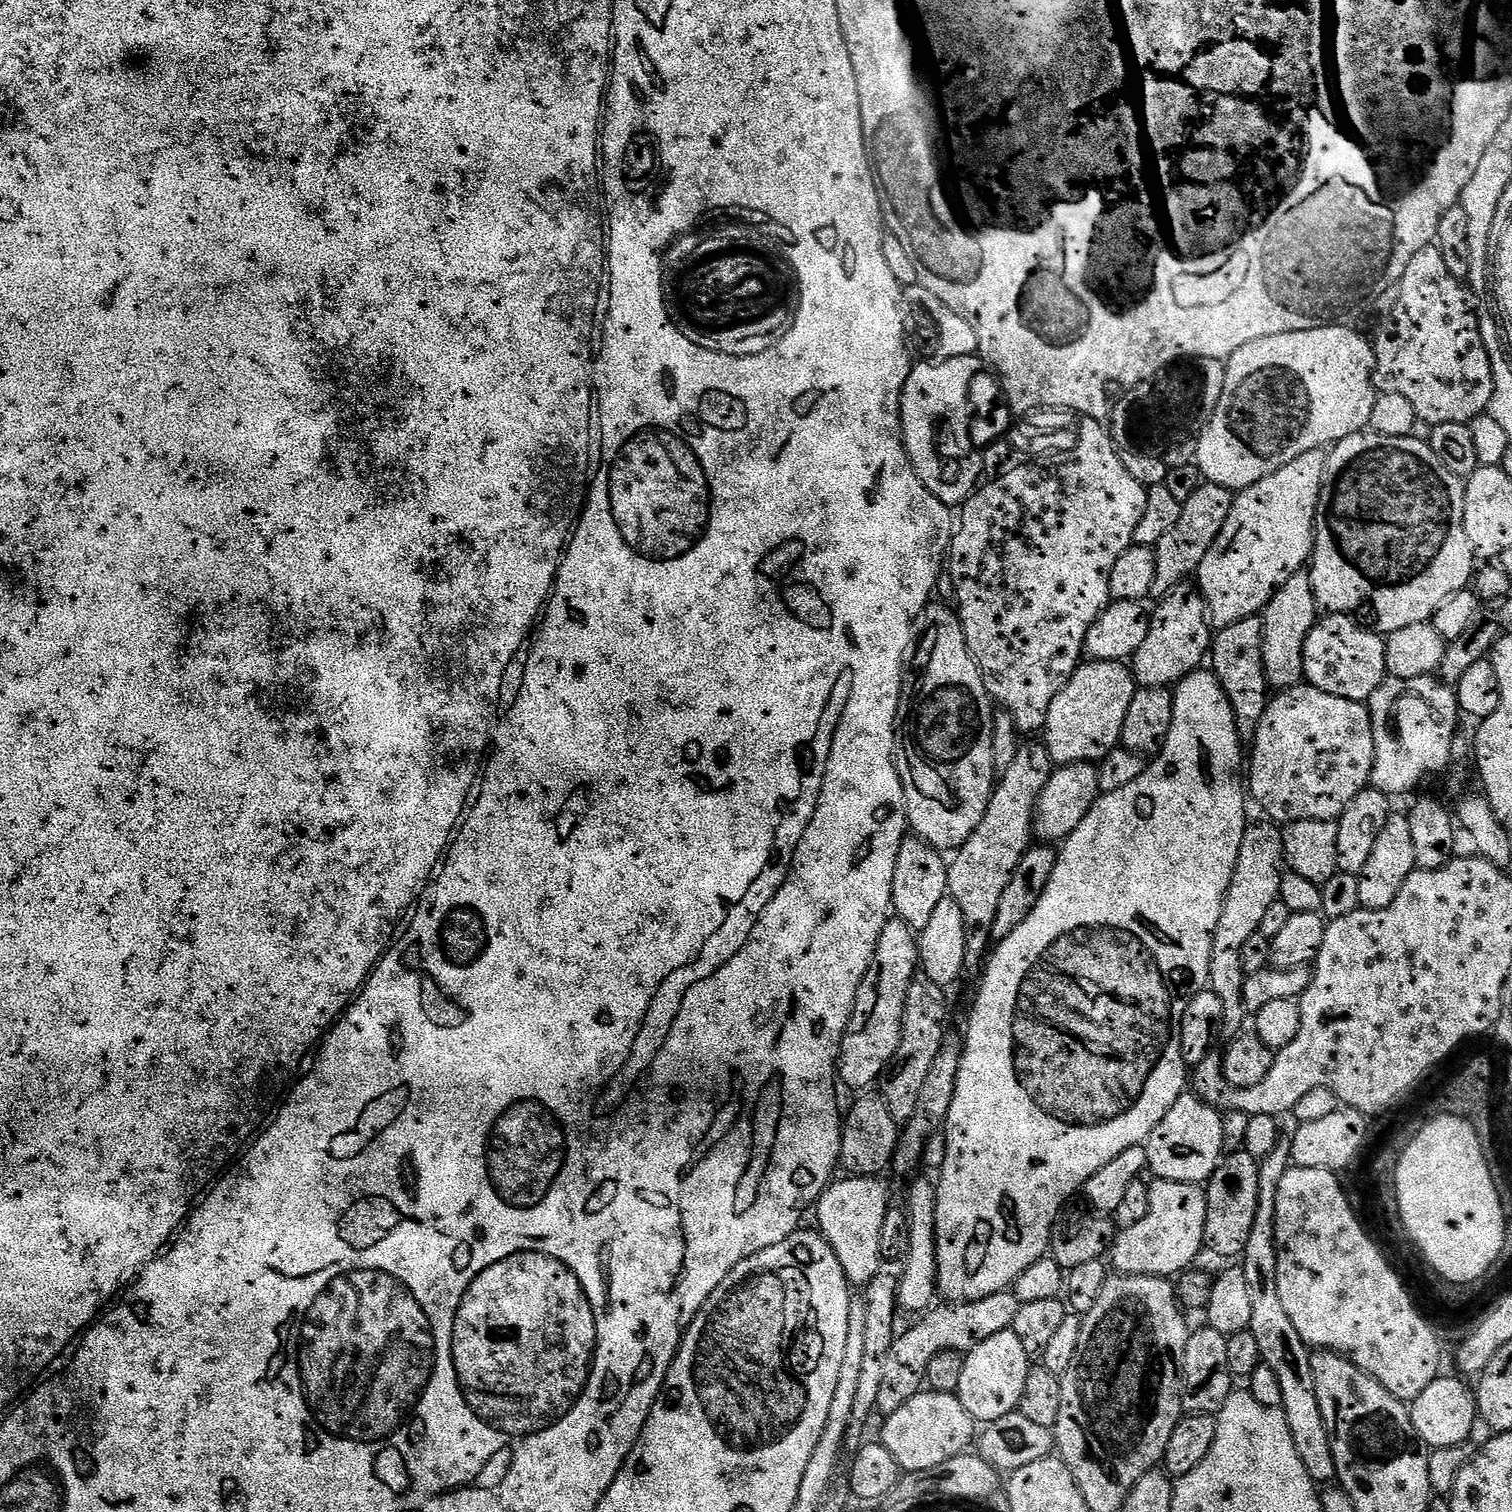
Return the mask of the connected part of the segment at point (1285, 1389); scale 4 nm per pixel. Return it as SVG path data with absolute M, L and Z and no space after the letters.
M1249 1246L1242 1253L1242 1267L1252 1305L1247 1331L1252 1332L1258 1342L1261 1361L1266 1368L1268 1364L1269 1370L1276 1375L1276 1384L1280 1387L1279 1403L1294 1438L1294 1450L1298 1450L1298 1458L1302 1458L1302 1466L1306 1466L1310 1478L1317 1485L1328 1486L1336 1480L1336 1467L1334 1454L1330 1450L1330 1438L1326 1434L1326 1422L1322 1422L1322 1410L1318 1406L1314 1390L1310 1349L1298 1330L1294 1330L1294 1322L1290 1322L1286 1309L1282 1307L1282 1298L1278 1298L1278 1260L1275 1247L1256 1247Z

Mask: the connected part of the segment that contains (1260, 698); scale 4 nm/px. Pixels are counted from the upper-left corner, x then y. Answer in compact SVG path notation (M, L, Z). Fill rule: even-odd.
M1251 618L1235 621L1230 627L1217 631L1210 644L1211 671L1214 673L1215 683L1223 689L1227 707L1232 707L1232 712L1236 715L1234 728L1241 737L1255 737L1256 728L1260 725L1260 719L1267 710L1270 699L1270 685L1268 677L1264 674L1264 662L1257 655L1257 641L1261 636L1261 621ZM1255 652L1256 656L1252 656Z

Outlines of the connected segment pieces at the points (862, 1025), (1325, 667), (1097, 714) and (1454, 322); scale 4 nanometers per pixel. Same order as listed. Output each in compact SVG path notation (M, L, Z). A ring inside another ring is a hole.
M892 918L884 924L881 929L879 936L877 938L877 942L875 944L875 955L874 955L874 963L871 968L868 969L868 973L864 975L864 983L862 985L863 992L858 1000L858 1007L855 1009L854 1015L851 1020L849 1020L848 1025L850 1025L850 1032L844 1032L844 1034L850 1034L852 1038L856 1038L856 1040L850 1040L850 1044L848 1044L848 1040L846 1037L841 1038L840 1040L840 1052L838 1055L838 1076L842 1081L843 1087L844 1084L848 1088L864 1088L860 1090L868 1090L868 1088L877 1083L879 1081L880 1075L884 1072L884 1067L887 1066L890 1061L895 1057L896 1052L900 1048L900 1035L902 1034L902 1014L904 1013L904 1007L906 1006L906 998L908 997L908 989L912 987L914 983L914 975L918 972L918 959L917 959L917 937L914 935L913 929L909 928L907 924L904 923L903 920L899 918Z
M1328 614L1317 623L1304 643L1304 680L1326 694L1368 702L1388 670L1385 637L1379 631L1363 628L1352 620L1348 614Z
M1089 659L1081 663L1048 707L1042 729L1053 765L1100 762L1118 748L1123 720L1130 710L1138 685L1127 663L1118 660Z
M1427 246L1418 249L1414 256L1406 262L1406 268L1398 281L1400 289L1396 292L1396 305L1392 308L1392 317L1388 322L1381 326L1380 333L1374 336L1374 347L1376 350L1376 370L1372 374L1372 383L1376 385L1380 392L1393 392L1402 394L1410 406L1414 406L1417 421L1426 422L1425 425L1445 424L1446 422L1458 422L1459 424L1469 425L1472 420L1480 415L1487 413L1490 406L1492 394L1492 366L1488 357L1486 346L1483 344L1484 332L1480 328L1480 316L1476 313L1476 300L1472 297L1470 289L1464 285L1465 281L1461 277L1450 274L1446 270L1446 262L1442 262L1442 254L1435 246Z

